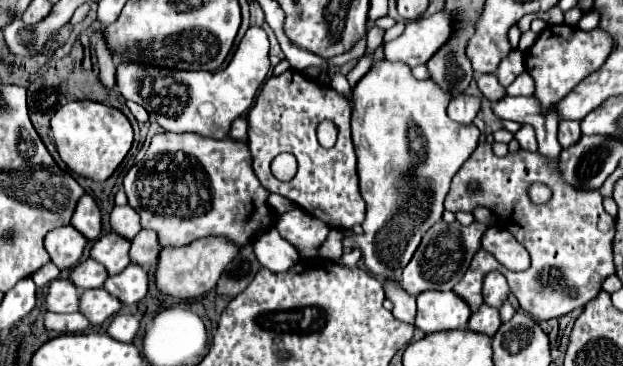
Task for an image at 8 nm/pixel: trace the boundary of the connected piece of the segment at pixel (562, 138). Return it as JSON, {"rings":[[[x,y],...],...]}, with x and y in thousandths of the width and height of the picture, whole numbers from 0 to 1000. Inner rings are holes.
{"rings":[[[900,331],[897,336],[897,391],[904,407],[913,407],[929,380],[933,380],[929,331]]]}

